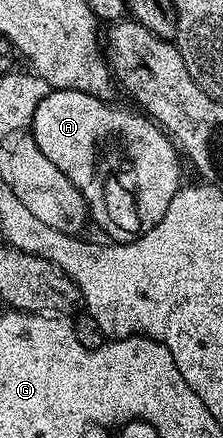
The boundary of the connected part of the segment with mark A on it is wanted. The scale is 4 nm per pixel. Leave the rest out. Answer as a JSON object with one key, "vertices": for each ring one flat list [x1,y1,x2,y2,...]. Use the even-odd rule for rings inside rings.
{"vertices":[[51,89,45,99,37,103,29,132,35,138,37,147,41,147,41,151,45,151,45,155,49,155,55,166,70,179,73,187,81,191,90,220,94,224,96,221,111,236,108,238,112,242,122,243,135,241,161,223,161,215,165,215,173,195,177,195,181,187,181,157,171,138,150,117,139,111,130,113,111,104,115,103,76,89]]}

